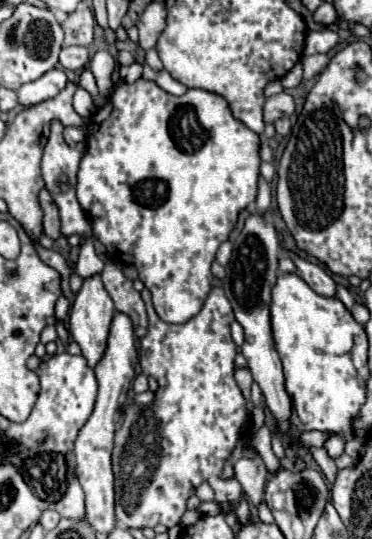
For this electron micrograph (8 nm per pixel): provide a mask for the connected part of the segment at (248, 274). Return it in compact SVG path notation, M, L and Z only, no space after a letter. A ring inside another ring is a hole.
M254 211L246 219L244 231L240 233L240 237L234 241L234 257L232 257L230 265L226 267L228 273L226 273L222 287L224 287L224 291L232 303L232 309L234 309L238 323L244 329L242 353L248 361L248 367L254 375L254 381L260 385L260 389L266 397L266 405L272 411L272 415L276 417L278 431L288 433L290 431L292 401L284 389L282 363L280 363L278 351L274 347L272 325L270 325L270 293L272 293L272 287L276 285L278 255L280 255L280 241L276 235L278 233L276 233L270 217Z

